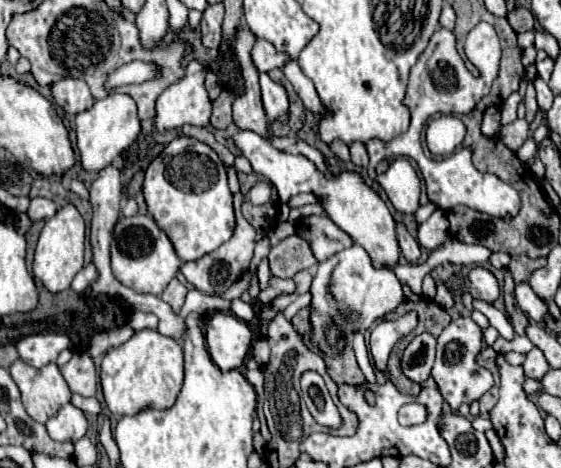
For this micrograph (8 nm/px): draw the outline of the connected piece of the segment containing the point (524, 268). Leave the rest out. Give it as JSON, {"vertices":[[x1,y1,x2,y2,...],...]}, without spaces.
{"vertices":[[511,256,509,270,513,274,515,282,525,282,529,278,529,272,545,266,545,258,529,258,529,256]]}

